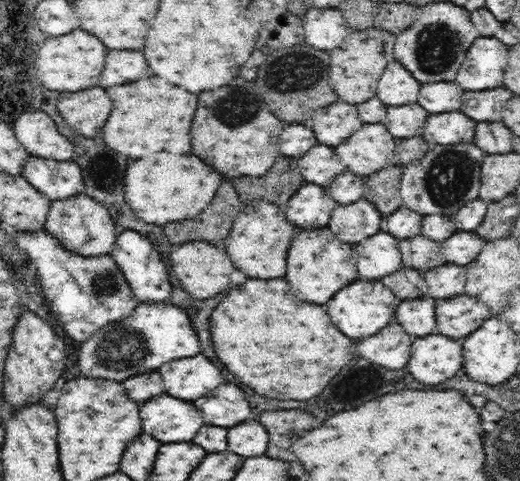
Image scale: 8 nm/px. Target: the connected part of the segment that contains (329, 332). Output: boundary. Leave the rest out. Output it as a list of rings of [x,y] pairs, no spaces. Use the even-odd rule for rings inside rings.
[[[249,279],[233,289],[211,315],[211,337],[219,359],[241,383],[283,401],[317,397],[353,357],[351,339],[331,323],[325,305],[299,303],[285,279]]]

